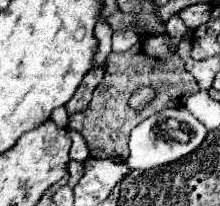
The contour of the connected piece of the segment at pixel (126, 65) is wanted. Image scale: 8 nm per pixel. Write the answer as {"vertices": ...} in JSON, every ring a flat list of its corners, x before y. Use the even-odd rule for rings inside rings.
{"vertices":[[147,36,141,42,137,42,131,50,121,54,111,52,105,58,105,76,97,86,97,90,93,90,93,98,89,106,69,116,67,122,69,130,75,130,85,138,93,158,111,158,117,162,125,162,129,156,129,148,127,148,129,132,139,122,143,122,149,114,155,114,163,108,183,106,191,94,199,92,199,84,185,70,183,60,177,56,177,44,179,44,177,38,173,38,173,44,167,46,163,36],[141,86,155,86,157,96,155,102,149,104,143,112,135,112,129,108,129,98]]}

